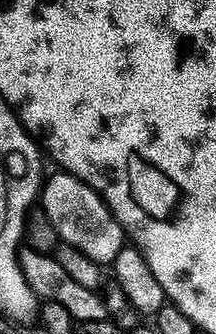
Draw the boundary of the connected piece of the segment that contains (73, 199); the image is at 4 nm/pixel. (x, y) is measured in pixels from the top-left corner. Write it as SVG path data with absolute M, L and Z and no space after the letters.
M59 169L56 172L56 175L48 174L46 176L41 188L41 209L47 214L53 229L66 246L77 248L94 263L111 265L117 257L118 251L125 246L125 232L122 225L115 219L115 214L107 208L107 203L88 183L81 181L75 175L70 175L65 170Z

